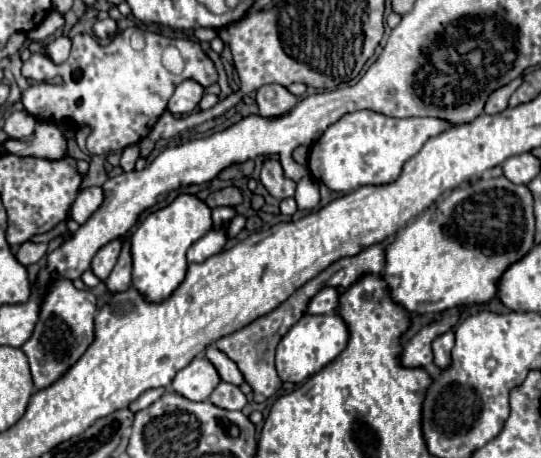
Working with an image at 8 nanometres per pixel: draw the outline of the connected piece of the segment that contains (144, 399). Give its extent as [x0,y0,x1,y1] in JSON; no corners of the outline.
[129,388,165,413]

